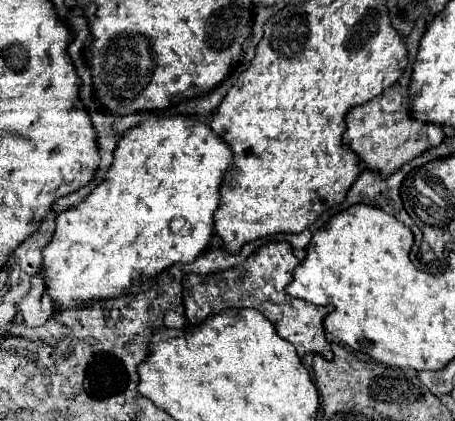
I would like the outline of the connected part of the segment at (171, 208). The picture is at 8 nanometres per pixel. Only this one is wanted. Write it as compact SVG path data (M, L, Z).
M177 114L171 118L149 116L145 122L129 128L119 138L119 144L113 152L113 164L107 170L103 184L99 184L89 196L85 196L85 200L79 206L63 210L57 216L57 228L55 228L53 240L43 250L45 284L49 288L53 302L59 304L61 308L69 308L73 304L85 304L85 302L93 302L93 300L101 300L101 298L115 298L121 294L137 294L137 292L149 288L149 278L157 276L167 266L171 266L175 262L191 264L207 248L207 244L213 236L213 222L215 222L213 216L219 208L219 188L223 184L223 176L227 176L229 170L231 170L231 146L225 140L219 140L219 136L215 136L215 132L211 132L211 126L207 124L207 118L203 118L203 116L195 116L195 114Z

